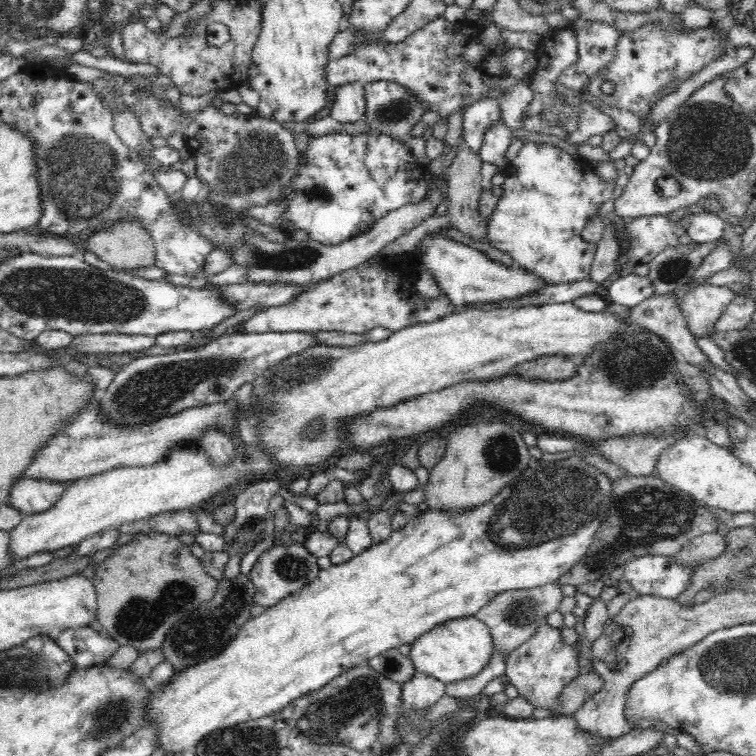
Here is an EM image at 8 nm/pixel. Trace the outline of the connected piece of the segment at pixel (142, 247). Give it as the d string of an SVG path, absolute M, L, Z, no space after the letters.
M126 218L110 228L93 233L83 243L84 249L94 252L100 260L107 262L114 269L132 272L135 268L150 266L155 263L155 242L150 233L136 220Z

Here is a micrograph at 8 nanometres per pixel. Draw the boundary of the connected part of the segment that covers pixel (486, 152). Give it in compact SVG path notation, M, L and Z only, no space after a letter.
M502 120L490 125L483 138L483 144L479 150L483 162L490 162L497 170L505 171L509 164L504 159L506 150L513 139L512 128Z

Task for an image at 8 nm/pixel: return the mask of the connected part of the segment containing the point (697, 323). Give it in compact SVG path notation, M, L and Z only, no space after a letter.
M705 284L690 290L681 302L682 313L696 337L708 337L718 318L726 312L737 293L726 286Z

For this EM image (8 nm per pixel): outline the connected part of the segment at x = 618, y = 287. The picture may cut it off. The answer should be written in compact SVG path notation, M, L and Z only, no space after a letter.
M631 272L628 276L611 279L604 287L603 294L611 307L627 311L652 298L654 285L648 276L637 276Z

